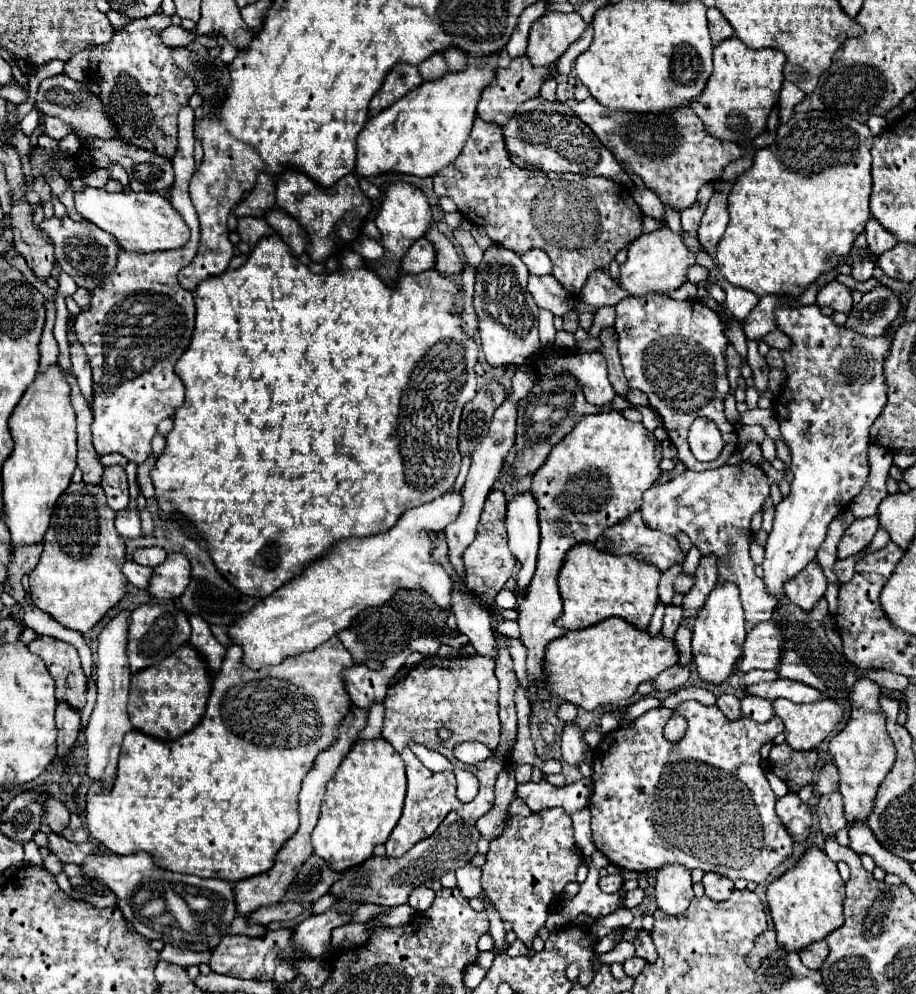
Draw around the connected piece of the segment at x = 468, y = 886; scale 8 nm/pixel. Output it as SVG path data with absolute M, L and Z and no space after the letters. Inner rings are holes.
M466 863L464 867L456 869L456 879L458 879L458 889L466 897L476 897L482 895L482 885L480 885L480 867L474 867Z

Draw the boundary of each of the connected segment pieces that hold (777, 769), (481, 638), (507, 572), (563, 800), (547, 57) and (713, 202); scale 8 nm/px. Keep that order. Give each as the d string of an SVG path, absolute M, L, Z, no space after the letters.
M788 743L774 745L768 757L770 771L788 785L788 791L798 793L800 787L812 783L816 769L818 753L816 751L794 751Z
M452 583L452 603L450 609L456 615L458 631L464 633L470 643L474 645L476 653L496 659L496 637L492 633L492 619L486 607L482 603L474 601L470 595L466 597L458 583Z
M494 489L486 499L482 519L478 523L476 539L462 555L464 565L466 565L466 587L470 591L474 591L476 595L480 595L480 599L486 605L494 603L498 591L504 589L504 585L512 577L512 571L514 571L514 565L516 565L516 557L508 549L508 535L506 535L506 527L504 527L504 515L506 515L506 497L504 497L502 491Z
M542 779L540 783L528 781L516 785L516 797L520 797L530 807L532 813L560 807L566 811L566 815L572 815L590 803L590 795L592 795L590 779L580 779L564 787L554 787L546 779Z
M548 11L530 27L526 57L534 67L548 67L560 59L560 55L582 37L586 23L574 13Z
M722 183L716 187L714 195L710 197L710 203L706 207L706 213L702 217L700 229L698 229L698 239L702 247L708 251L708 255L716 255L716 243L724 235L724 229L728 225L728 193L732 185Z

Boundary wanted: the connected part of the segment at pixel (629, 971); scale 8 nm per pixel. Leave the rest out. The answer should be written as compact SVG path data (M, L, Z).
M632 957L632 959L628 959L626 963L624 963L624 973L628 975L628 977L638 977L640 975L640 971L644 969L644 959L640 959L640 957Z

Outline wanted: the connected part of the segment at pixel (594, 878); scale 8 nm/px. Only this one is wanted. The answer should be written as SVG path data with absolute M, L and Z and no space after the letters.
M596 851L592 855L592 869L588 873L588 879L580 885L580 891L574 899L568 899L562 903L560 907L560 915L564 915L566 919L572 919L574 915L590 915L594 919L602 919L610 913L614 913L618 909L618 897L620 897L620 891L622 891L623 886L614 893L614 895L606 895L600 891L598 887L598 869L602 867L608 867L608 859Z

